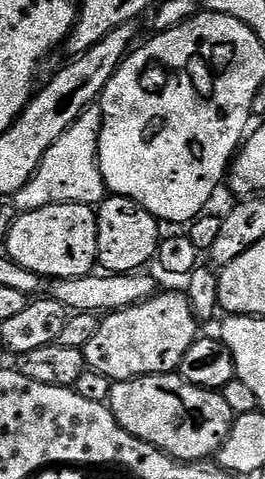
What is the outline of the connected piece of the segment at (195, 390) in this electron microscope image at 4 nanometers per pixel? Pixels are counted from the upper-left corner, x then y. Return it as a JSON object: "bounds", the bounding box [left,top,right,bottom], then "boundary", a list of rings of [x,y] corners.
{"bounds":[107,373,235,463],"boundary":[[[177,373],[113,383],[107,406],[127,433],[185,463],[216,456],[227,441],[235,418],[227,401],[223,401],[218,392],[191,385]]]}

